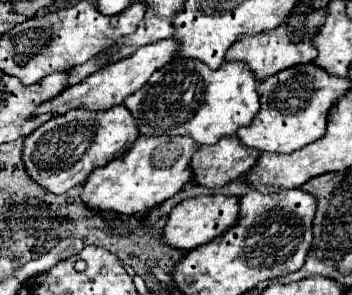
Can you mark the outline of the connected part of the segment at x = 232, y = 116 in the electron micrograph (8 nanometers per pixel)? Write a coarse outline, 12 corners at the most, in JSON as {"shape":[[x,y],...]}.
{"shape":[[173,59],[123,105],[141,135],[213,145],[253,121],[245,63]]}

